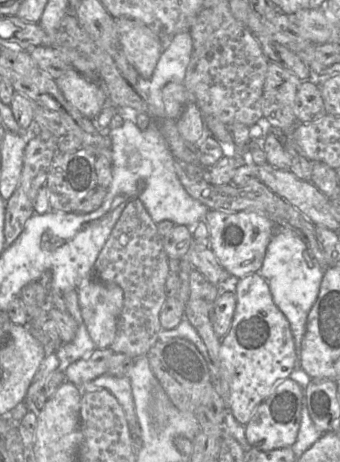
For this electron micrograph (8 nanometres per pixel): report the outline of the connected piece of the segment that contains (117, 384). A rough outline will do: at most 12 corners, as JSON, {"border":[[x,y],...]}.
{"border":[[105,374],[82,392],[109,391],[122,407],[128,425],[137,424],[131,383],[127,376]]}

